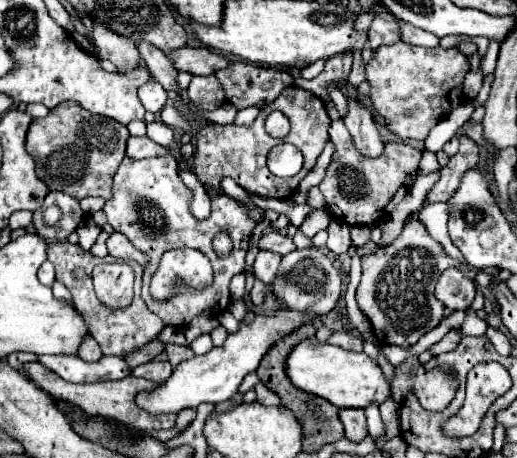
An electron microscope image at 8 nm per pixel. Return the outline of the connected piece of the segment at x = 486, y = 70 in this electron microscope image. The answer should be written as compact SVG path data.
M491 40L489 42L487 53L483 56L481 60L481 70L484 78L486 78L490 73L495 70L499 50L500 43L496 40Z

